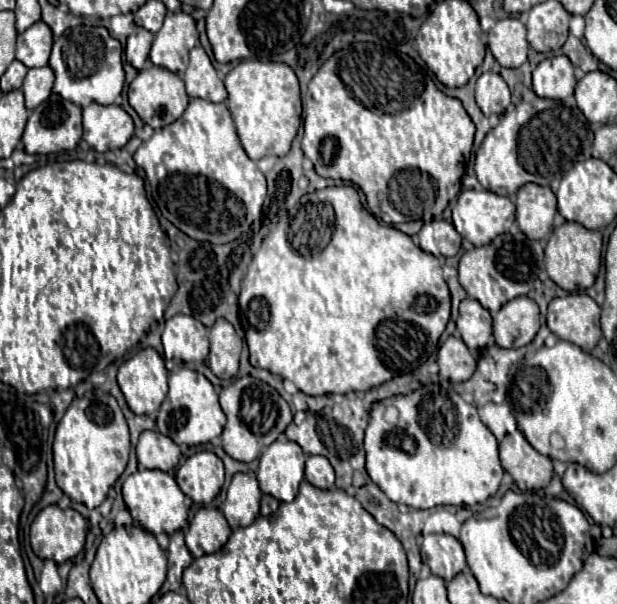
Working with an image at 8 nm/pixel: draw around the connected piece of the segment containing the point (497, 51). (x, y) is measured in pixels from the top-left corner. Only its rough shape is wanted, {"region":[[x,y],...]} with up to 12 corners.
{"region":[[497,21],[487,47],[501,67],[521,67],[529,53],[525,25]]}

